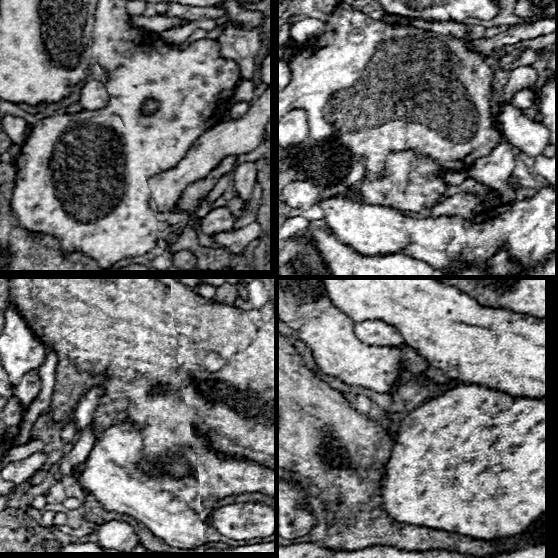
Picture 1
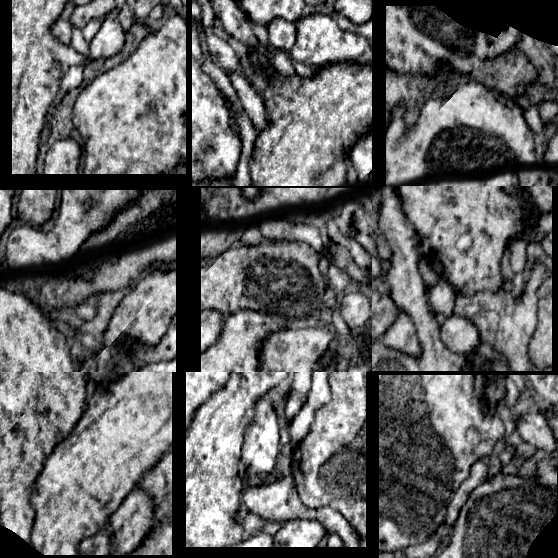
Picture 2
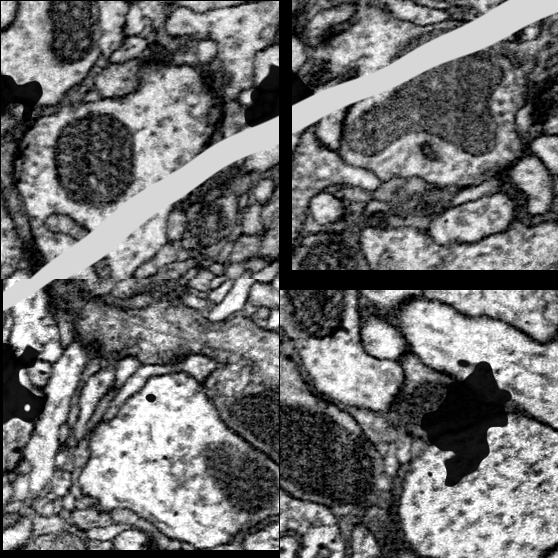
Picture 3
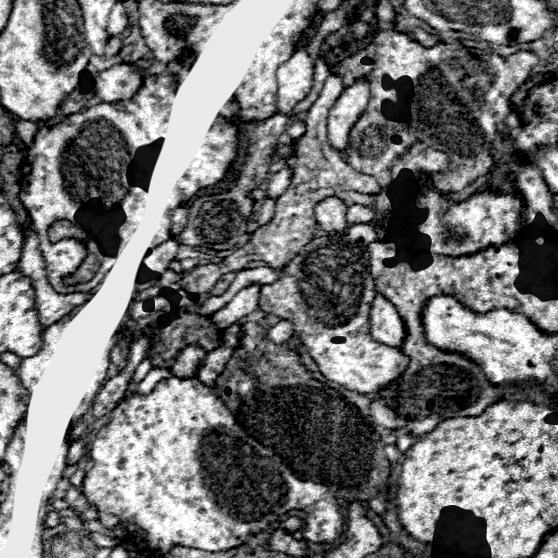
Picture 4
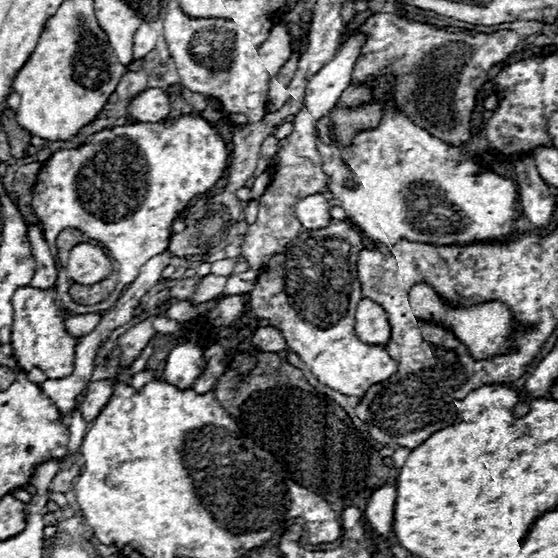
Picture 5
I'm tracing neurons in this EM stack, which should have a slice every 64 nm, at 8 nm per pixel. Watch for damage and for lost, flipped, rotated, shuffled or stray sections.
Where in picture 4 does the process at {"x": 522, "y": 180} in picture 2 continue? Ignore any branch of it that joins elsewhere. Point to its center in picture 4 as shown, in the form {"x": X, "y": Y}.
{"x": 124, "y": 81}

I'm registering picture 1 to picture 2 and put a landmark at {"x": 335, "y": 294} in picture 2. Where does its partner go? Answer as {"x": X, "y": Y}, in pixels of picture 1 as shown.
{"x": 295, "y": 216}

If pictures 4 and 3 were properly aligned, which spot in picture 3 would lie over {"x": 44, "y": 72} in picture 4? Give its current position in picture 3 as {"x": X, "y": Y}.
{"x": 56, "y": 68}

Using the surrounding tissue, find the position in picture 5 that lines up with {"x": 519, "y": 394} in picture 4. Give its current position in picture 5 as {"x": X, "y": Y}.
{"x": 500, "y": 376}

